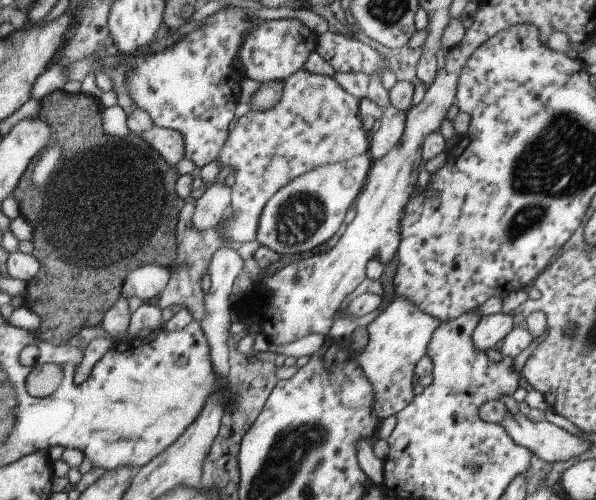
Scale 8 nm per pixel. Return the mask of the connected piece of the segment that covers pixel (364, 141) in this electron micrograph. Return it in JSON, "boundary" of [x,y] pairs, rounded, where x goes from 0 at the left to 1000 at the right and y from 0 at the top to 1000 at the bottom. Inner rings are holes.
{"boundary":[[[510,138],[487,148],[475,162],[470,202],[446,222],[426,222],[408,232],[394,258],[379,276],[362,318],[376,332],[396,338],[396,362],[388,374],[386,434],[364,464],[376,482],[413,486],[430,474],[440,416],[471,374],[502,350],[539,330],[576,324],[619,302],[621,270],[607,256],[609,204],[587,190],[559,154],[522,148]]]}

